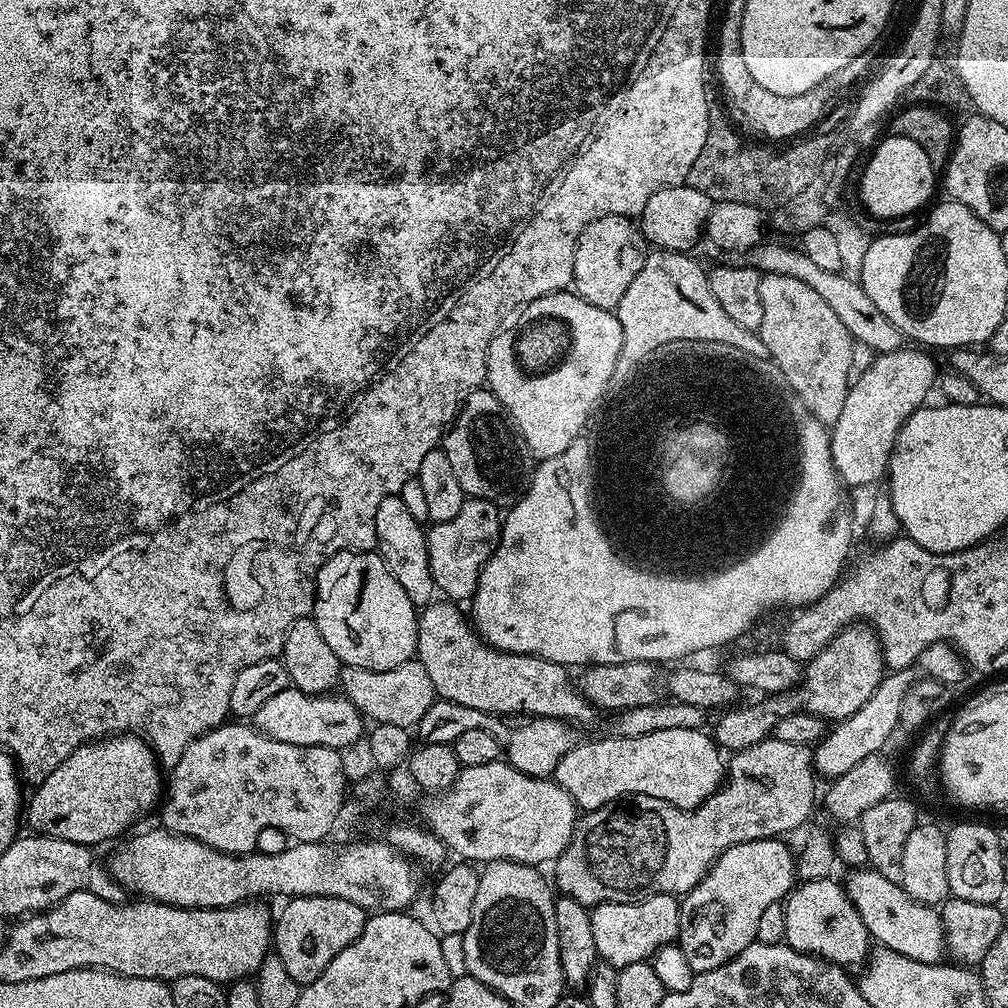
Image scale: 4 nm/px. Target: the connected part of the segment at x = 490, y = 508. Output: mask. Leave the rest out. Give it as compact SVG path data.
M465 499L462 510L450 522L432 524L427 529L428 553L430 554L430 574L445 597L464 596L470 598L476 593L478 578L482 574L485 562L496 552L500 544L502 512L491 500Z

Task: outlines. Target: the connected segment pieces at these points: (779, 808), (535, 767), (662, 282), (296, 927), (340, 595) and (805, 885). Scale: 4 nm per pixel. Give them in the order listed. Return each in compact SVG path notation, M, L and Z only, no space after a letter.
M769 738L741 752L731 753L726 764L726 783L697 808L676 808L662 798L650 798L650 794L611 800L606 806L584 812L577 819L566 850L554 862L555 887L563 895L589 906L638 902L658 894L682 898L702 882L716 859L730 846L751 840L784 838L787 832L802 827L811 818L812 807L818 804L816 780L814 752L809 745Z
M437 700L426 710L418 725L419 739L425 744L453 744L466 730L486 730L498 738L503 759L527 776L548 778L555 773L558 762L578 743L577 729L567 720L513 714L493 716L490 712L474 710L458 702Z
M649 251L642 270L638 270L634 282L630 282L626 294L622 294L622 302L614 309L622 326L620 368L628 368L632 360L640 360L640 356L644 356L644 352L651 348L656 348L656 344L664 344L664 340L680 340L680 336L700 336L700 340L728 340L728 344L740 344L740 348L748 348L748 352L764 352L764 348L760 348L759 334L738 326L738 322L733 322L726 310L718 306L714 293L710 291L705 265L700 265L690 257L691 255L682 252Z
M294 896L274 920L274 952L282 958L290 978L301 986L314 982L362 934L369 913L346 898L333 896Z
M346 551L334 554L316 573L316 604L312 608L318 630L322 630L322 638L338 654L341 665L362 666L366 670L394 670L394 666L402 666L402 662L416 656L418 642L418 608L406 598L402 586L394 579L394 574L386 566L379 551L366 552Z
M835 879L806 880L793 887L786 897L784 908L783 939L794 950L810 952L821 960L832 964L849 966L863 965L870 956L870 937L866 930L864 916L858 914L854 902L850 902L843 883Z

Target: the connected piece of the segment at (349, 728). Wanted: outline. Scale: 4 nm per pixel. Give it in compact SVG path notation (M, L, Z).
M289 686L278 690L278 694L271 696L256 711L254 727L259 732L274 737L278 742L290 742L294 746L326 746L345 750L344 748L358 743L359 740L361 743L366 732L366 720L342 694L311 696Z

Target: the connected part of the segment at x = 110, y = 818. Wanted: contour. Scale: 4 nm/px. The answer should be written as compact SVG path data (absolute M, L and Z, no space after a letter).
M117 734L103 740L89 740L78 746L54 770L35 785L36 793L26 804L26 824L33 833L42 836L62 838L66 842L97 846L104 844L111 836L124 832L135 820L140 820L152 807L162 800L162 768L156 759L152 745L139 734Z

